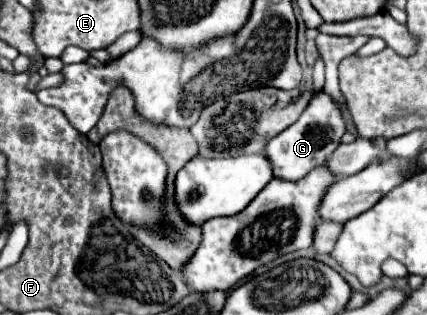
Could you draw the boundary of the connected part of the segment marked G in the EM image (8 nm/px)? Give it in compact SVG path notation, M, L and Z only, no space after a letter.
M320 91L314 93L310 105L292 127L284 129L282 133L278 133L274 139L268 141L264 157L270 161L274 177L298 181L306 177L312 169L328 163L332 151L336 151L336 147L340 145L340 137L344 133L346 133L346 125L340 117L338 105L324 91Z

